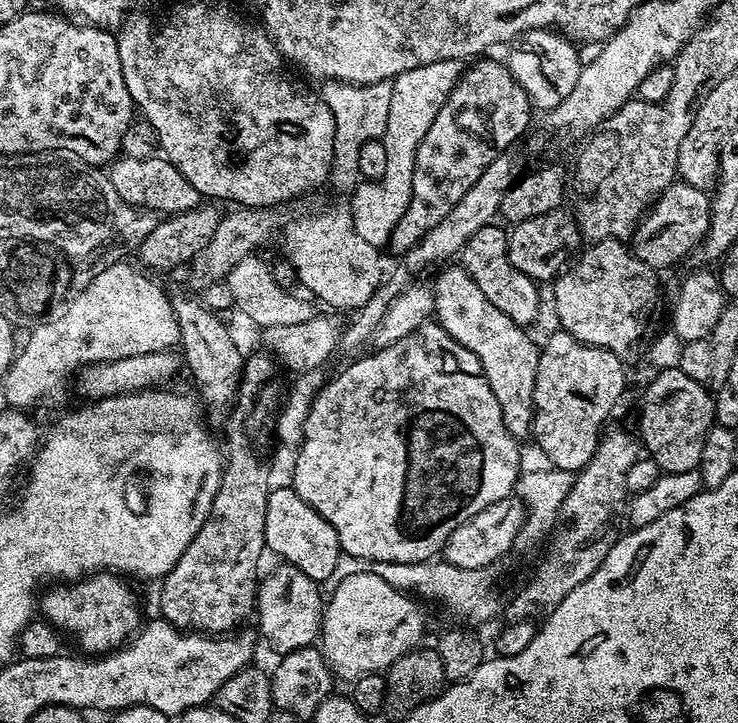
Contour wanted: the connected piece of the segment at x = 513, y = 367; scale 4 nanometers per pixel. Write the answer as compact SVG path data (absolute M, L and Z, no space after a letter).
M445 265L435 284L432 284L435 319L452 338L478 357L510 434L517 438L527 437L532 430L533 390L539 347L521 325L486 298L463 265L454 265Z

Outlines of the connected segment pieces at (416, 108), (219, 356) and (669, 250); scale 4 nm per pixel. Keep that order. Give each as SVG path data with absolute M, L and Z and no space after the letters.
M440 59L404 71L394 79L387 128L382 135L385 144L382 176L376 182L363 180L349 199L354 232L372 247L382 248L391 241L392 229L401 220L401 214L409 208L415 188L413 174L418 146L463 71L461 61Z
M172 292L170 297L180 327L178 341L184 347L182 360L186 370L188 366L189 374L196 376L196 384L200 387L198 400L202 405L203 415L209 425L220 426L236 401L245 353L236 349L227 326L202 301L195 300L184 292Z
M673 182L644 212L643 219L636 226L635 235L631 237L631 251L639 260L646 262L646 266L663 270L699 249L711 221L712 201L709 193L692 184Z

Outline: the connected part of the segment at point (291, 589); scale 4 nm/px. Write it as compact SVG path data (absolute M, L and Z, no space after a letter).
M277 563L277 568L268 577L261 579L256 594L256 612L260 616L260 632L277 648L277 653L293 652L299 648L310 648L317 643L320 634L320 622L324 618L325 597L317 581L311 580L298 566Z

